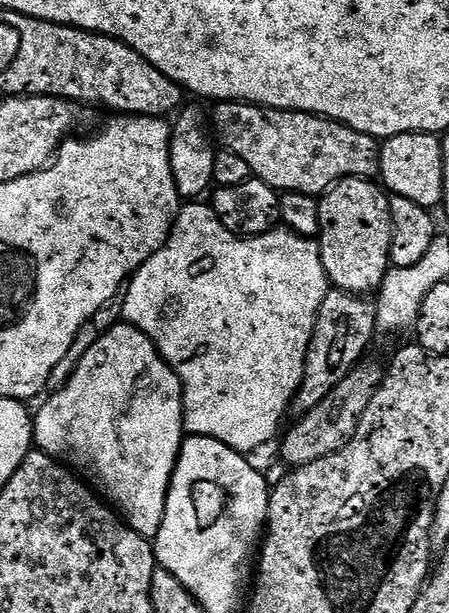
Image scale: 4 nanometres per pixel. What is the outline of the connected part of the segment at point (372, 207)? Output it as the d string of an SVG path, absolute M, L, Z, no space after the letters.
M359 177L341 179L324 192L320 199L320 260L335 290L368 297L385 286L392 244L388 201L389 196L373 180Z

